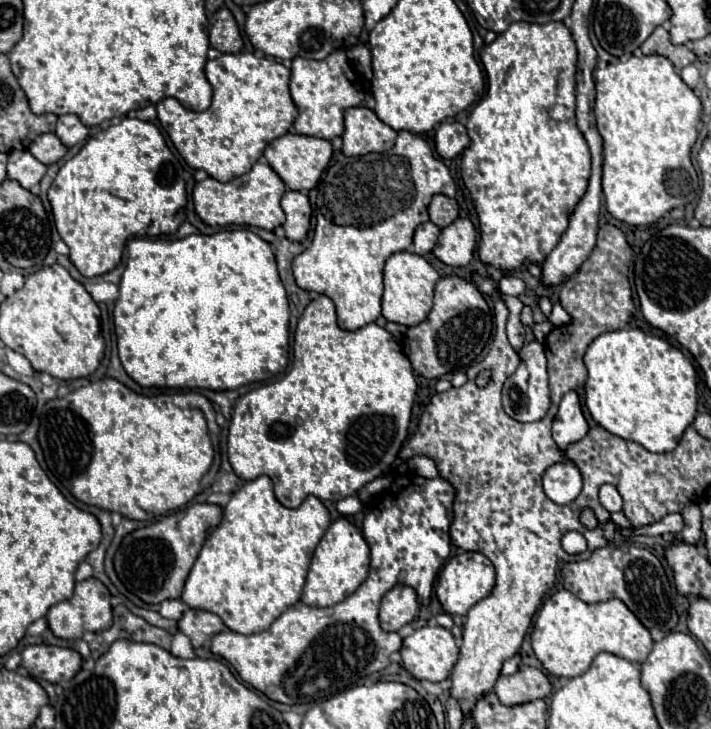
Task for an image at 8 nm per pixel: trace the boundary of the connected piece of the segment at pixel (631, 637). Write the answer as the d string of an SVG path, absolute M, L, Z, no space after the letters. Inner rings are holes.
M558 590L546 598L538 612L532 630L532 648L548 674L556 678L574 678L586 672L594 656L600 652L610 652L628 662L642 664L652 650L652 638L622 600L612 598L606 602L586 604L572 592Z

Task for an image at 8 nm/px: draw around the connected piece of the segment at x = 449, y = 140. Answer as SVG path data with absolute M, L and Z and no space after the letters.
M442 122L436 128L436 134L434 134L436 152L446 160L456 158L468 146L468 142L470 138L466 134L466 128L458 122Z

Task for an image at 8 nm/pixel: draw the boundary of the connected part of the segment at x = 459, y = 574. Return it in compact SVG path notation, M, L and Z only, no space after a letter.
M462 552L462 554L454 556L452 560L448 560L446 566L440 570L434 592L436 592L442 608L448 614L464 616L476 602L480 602L482 598L486 598L492 592L494 582L496 582L494 566L484 554L480 554L480 552Z

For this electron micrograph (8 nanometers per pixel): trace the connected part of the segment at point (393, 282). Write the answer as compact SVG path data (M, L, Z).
M396 252L386 260L384 266L384 296L382 296L382 316L388 322L396 322L402 326L416 326L426 320L432 310L432 294L434 284L440 274L434 270L430 262L412 252Z

